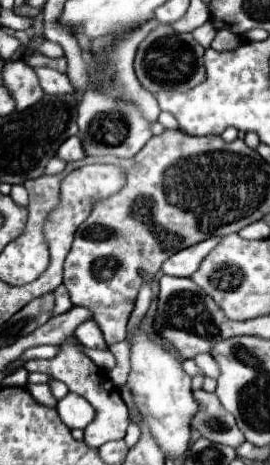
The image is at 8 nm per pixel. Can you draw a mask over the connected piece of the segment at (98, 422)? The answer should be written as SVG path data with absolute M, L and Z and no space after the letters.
M68 340L68 342L62 344L62 350L54 358L50 358L50 360L28 360L24 364L24 368L28 372L44 372L52 378L62 380L68 386L70 392L86 398L94 406L96 416L84 430L84 442L88 446L100 448L102 444L106 444L110 440L122 440L130 420L128 420L128 408L126 408L126 404L120 396L120 390L110 382L110 378L106 376L104 370L100 370L82 350L78 350L72 344L74 344L74 340Z

